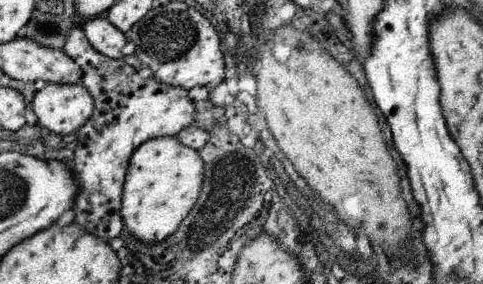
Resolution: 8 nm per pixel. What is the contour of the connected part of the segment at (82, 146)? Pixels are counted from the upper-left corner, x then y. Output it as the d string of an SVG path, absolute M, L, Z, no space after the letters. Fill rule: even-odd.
M82 24L74 26L64 40L62 52L80 66L80 84L92 94L94 114L76 132L74 162L70 166L76 180L74 220L84 232L108 240L118 238L124 232L120 220L120 198L128 160L132 152L150 138L176 136L180 130L192 124L194 106L186 96L186 90L160 84L156 78L140 78L134 68L122 60L108 60L104 54L92 50L84 38Z

